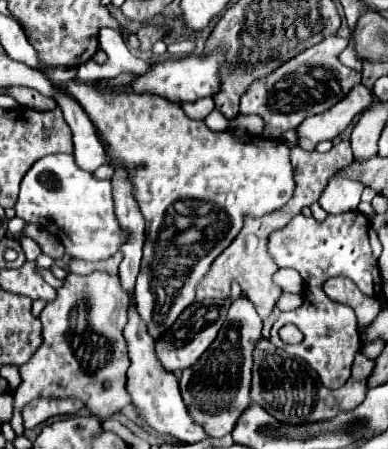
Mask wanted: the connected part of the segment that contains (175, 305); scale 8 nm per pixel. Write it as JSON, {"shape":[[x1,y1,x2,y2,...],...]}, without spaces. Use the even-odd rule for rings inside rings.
{"shape":[[69,80,63,84,63,90,73,96,81,108,85,110,85,114,89,116,89,120,93,122,93,126,99,130,101,140,105,142,105,152,107,152,107,162,117,168,123,166,125,172,129,174,129,182,133,184,133,198,139,204,139,210,145,218,145,248,143,248,143,262,141,262,141,272,137,278,137,286,135,286,135,306,137,306,137,314,141,316,141,320,147,326,147,332,157,340,165,334,165,330,169,330,169,326,173,326,173,322,179,318,179,314,195,300,195,290,201,282,201,278,209,272,211,264,215,262,215,258,233,242,233,238,239,234,245,216,253,216,253,218,261,218,269,212,275,212,277,208,281,208,293,194,293,172,291,172,291,162,289,162,289,152,291,148,281,142,281,140,271,140,271,138,261,138,261,136,233,136,229,132,213,132,209,130,203,122,199,120,191,120,179,106,169,106,169,102,165,102,163,98,153,98,151,94,119,94,117,98,105,98,103,94,97,94,97,90,93,90,93,86,89,84,81,84,75,80]]}

